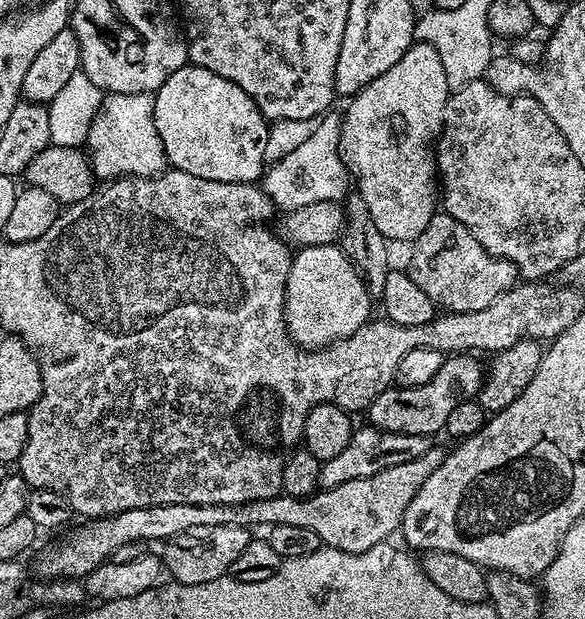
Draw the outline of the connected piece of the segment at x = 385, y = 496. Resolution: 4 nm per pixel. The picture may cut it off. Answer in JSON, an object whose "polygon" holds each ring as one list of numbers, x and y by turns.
{"polygon":[[432,447,416,459,408,459,408,463,400,463,384,471,376,471,376,475,371,477,340,483,340,487,315,491,309,497,279,495,249,501,243,505,164,503,147,509,120,511,113,517,100,517,85,522,86,525,66,536,64,541,42,552,36,561,36,569,41,574,39,576,44,579,82,579,93,569,108,561,112,551,116,551,116,547,124,547,124,543,137,541,165,543,176,535,192,533,200,528,225,525,235,525,249,530,253,530,254,525,305,527,307,531,316,531,316,535,320,535,323,546,349,553,363,553,372,547,389,542,393,538,390,536,393,533,395,536,399,532,404,511,408,511,408,503,412,503,424,479,428,479,428,475,432,475,432,471,440,467,443,456,443,450]]}

